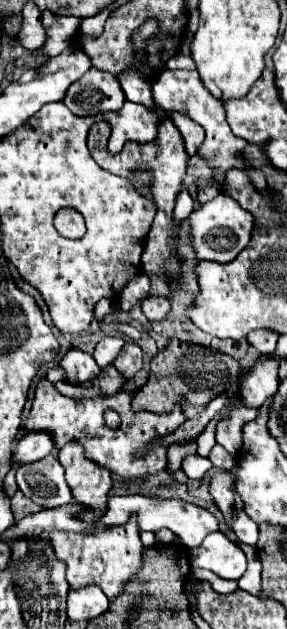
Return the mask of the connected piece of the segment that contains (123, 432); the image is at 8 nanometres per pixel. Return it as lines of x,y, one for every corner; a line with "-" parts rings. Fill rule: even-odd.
43,377
37,383
35,389
35,401
31,407
31,413
25,421
25,431
47,431
57,449
61,449
65,443
79,441
85,447
87,459
93,463
99,463
101,467
107,467
111,473
121,475
121,477
135,477
135,475
153,475
159,473
167,467
167,449
157,447
149,453
147,459
133,459
133,453
141,449
143,445
149,445
151,441
173,433
185,421
181,407
175,407
169,415
155,415
155,413
135,413
131,409
131,399
133,399
133,389
119,389
119,393
113,395
103,395
103,397
93,397
93,399
71,399
67,395
61,395
47,377
-
107,409
113,409
121,417
121,425
117,429
107,427
103,413

